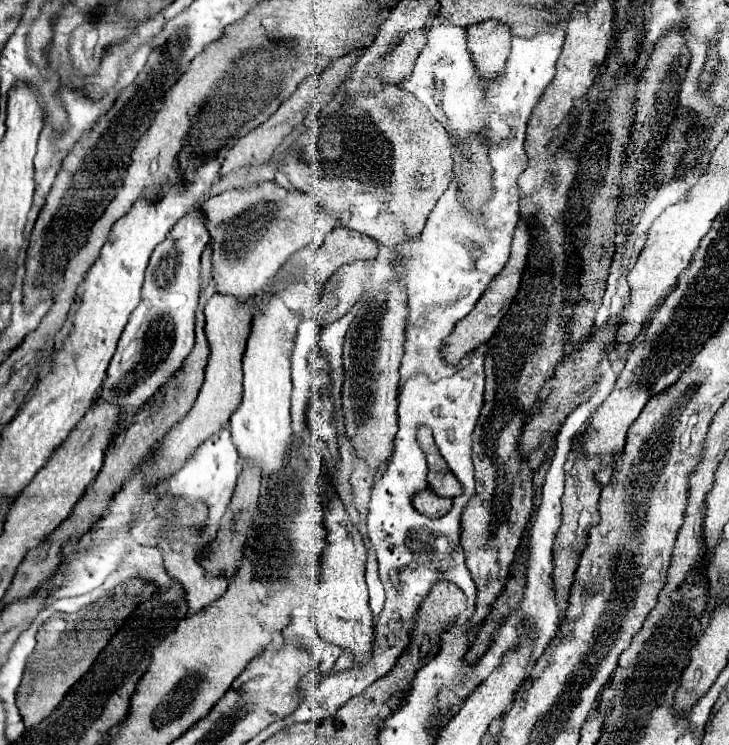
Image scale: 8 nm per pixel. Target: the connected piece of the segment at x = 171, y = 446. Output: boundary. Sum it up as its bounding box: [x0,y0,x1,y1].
[148,284,272,480]

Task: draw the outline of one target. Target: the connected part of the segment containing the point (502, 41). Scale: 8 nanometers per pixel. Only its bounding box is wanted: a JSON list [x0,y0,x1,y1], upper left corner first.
[466,20,512,86]

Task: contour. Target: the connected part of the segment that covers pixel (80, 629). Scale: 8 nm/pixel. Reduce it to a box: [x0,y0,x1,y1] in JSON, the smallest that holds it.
[16,578,156,728]

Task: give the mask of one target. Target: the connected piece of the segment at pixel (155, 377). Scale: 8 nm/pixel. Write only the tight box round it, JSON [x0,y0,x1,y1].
[98,204,208,420]

